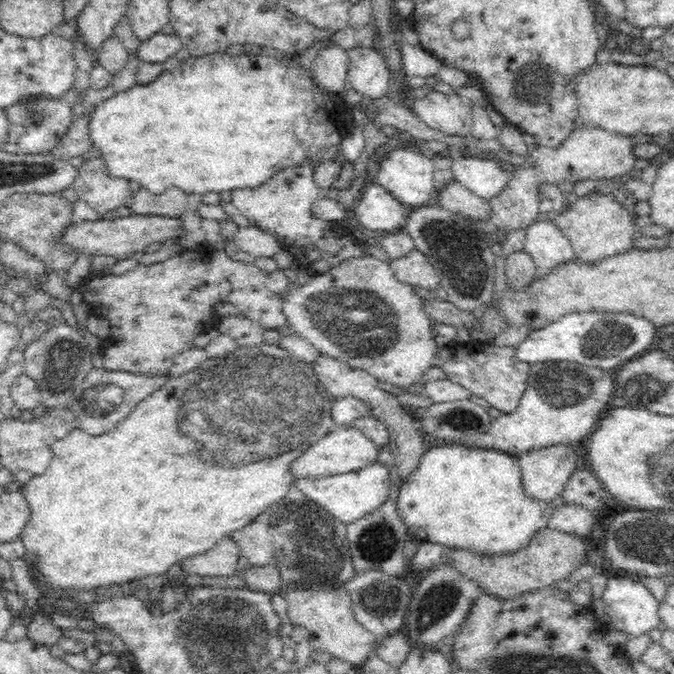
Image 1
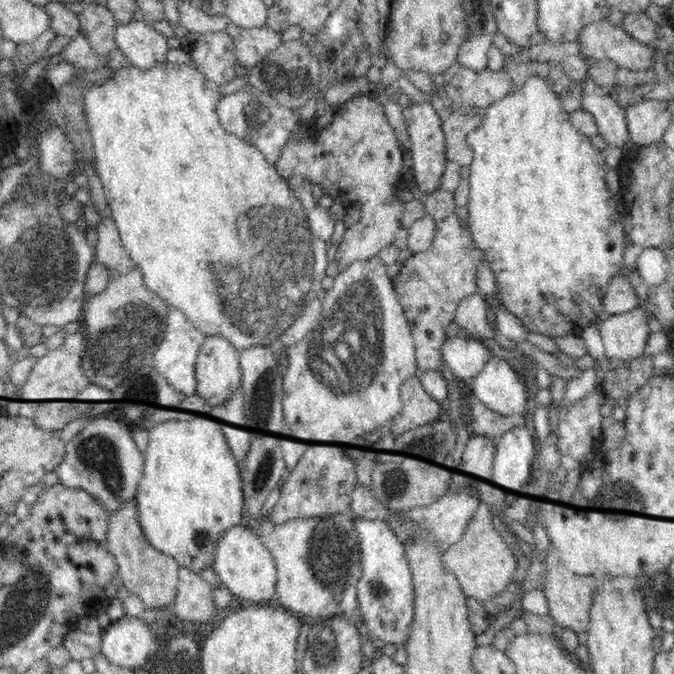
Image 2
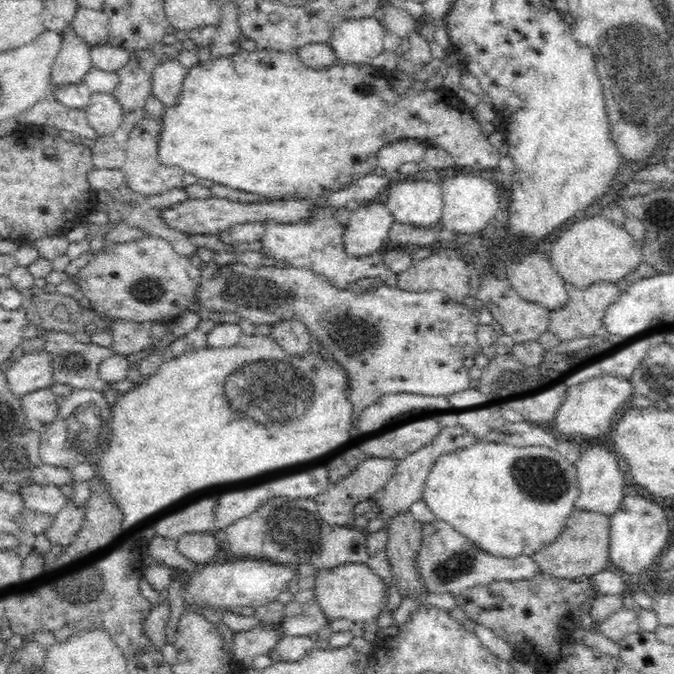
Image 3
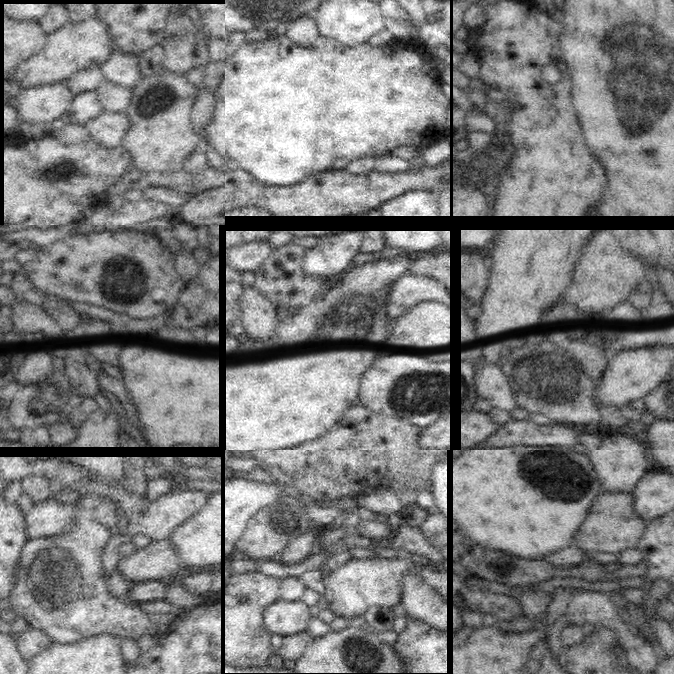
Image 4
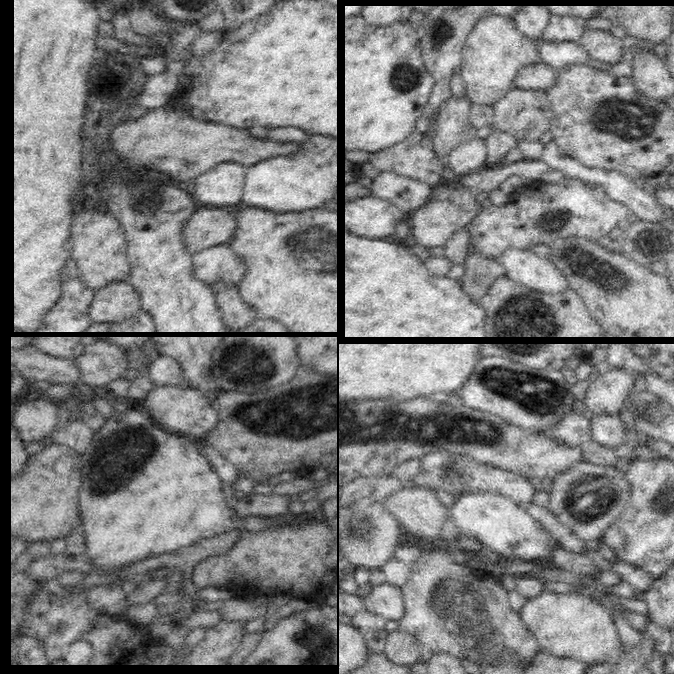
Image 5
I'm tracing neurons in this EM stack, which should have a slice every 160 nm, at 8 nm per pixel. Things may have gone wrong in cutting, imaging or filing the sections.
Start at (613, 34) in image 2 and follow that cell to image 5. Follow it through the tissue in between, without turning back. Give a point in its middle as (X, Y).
(649, 76)

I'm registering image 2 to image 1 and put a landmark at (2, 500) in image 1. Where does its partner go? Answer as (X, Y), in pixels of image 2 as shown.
(149, 26)

